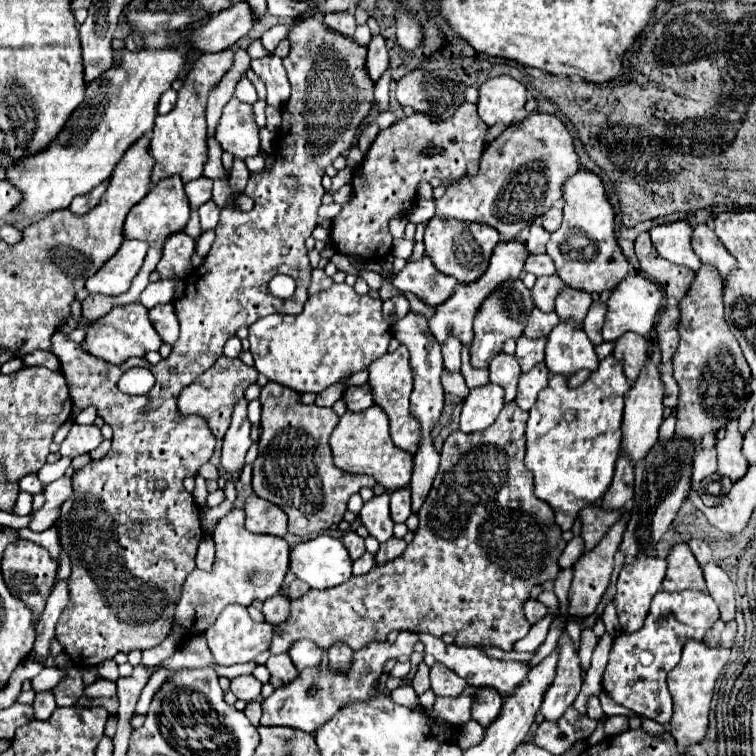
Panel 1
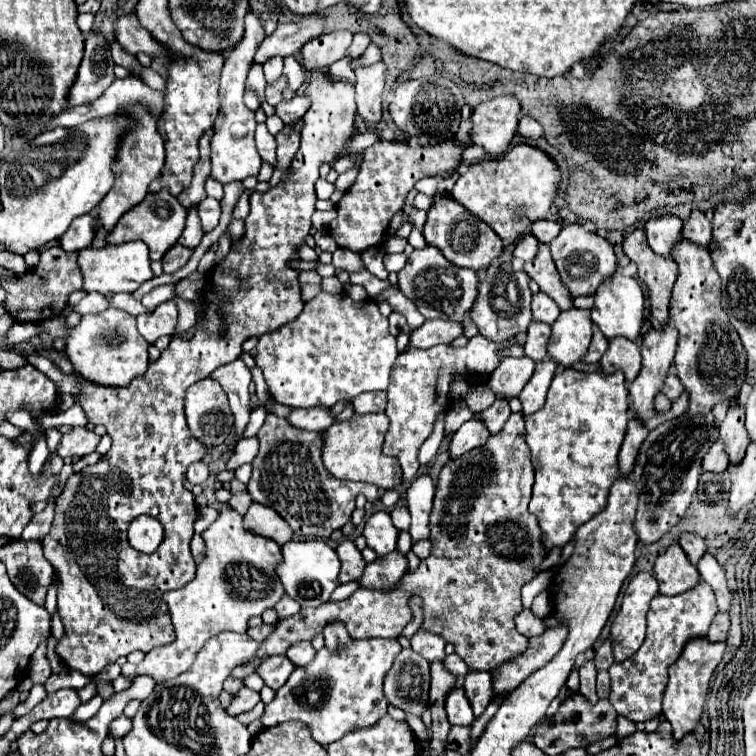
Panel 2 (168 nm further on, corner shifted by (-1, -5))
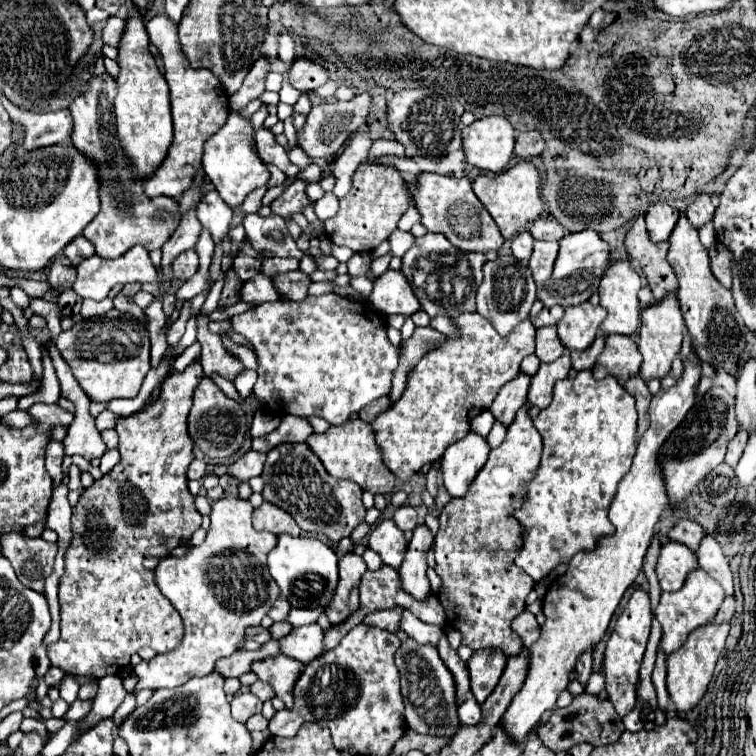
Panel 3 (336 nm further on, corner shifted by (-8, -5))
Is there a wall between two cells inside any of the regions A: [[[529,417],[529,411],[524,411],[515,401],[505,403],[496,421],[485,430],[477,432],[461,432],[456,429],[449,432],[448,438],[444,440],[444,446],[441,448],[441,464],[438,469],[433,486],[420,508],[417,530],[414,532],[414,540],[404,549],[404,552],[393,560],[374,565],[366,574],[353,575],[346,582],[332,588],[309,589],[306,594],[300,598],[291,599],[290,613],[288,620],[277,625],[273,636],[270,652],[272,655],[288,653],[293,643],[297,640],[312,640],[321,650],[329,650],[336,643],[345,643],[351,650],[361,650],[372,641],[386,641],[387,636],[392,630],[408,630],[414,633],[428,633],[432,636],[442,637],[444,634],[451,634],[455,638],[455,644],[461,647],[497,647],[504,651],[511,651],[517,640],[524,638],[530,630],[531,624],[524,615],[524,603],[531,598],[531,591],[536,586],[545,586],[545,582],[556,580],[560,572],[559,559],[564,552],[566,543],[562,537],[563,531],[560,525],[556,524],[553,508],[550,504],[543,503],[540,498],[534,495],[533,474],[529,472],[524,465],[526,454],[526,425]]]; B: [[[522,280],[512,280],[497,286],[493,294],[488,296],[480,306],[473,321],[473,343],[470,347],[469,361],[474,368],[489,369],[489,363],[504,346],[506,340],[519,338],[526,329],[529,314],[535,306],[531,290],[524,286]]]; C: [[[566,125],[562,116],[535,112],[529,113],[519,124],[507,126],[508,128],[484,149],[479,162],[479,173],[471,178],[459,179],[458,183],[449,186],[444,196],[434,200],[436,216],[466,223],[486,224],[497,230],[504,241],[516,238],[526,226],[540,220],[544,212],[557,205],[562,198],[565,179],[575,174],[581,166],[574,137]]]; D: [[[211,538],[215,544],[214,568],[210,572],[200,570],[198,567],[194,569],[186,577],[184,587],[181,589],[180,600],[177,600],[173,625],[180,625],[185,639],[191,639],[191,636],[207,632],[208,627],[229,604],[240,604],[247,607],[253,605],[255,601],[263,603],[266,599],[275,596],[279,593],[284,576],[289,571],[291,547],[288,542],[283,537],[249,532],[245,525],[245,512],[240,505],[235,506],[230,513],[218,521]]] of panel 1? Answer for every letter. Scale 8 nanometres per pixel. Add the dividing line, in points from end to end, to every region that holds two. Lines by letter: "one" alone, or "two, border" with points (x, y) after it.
A: one
B: one
C: one
D: one

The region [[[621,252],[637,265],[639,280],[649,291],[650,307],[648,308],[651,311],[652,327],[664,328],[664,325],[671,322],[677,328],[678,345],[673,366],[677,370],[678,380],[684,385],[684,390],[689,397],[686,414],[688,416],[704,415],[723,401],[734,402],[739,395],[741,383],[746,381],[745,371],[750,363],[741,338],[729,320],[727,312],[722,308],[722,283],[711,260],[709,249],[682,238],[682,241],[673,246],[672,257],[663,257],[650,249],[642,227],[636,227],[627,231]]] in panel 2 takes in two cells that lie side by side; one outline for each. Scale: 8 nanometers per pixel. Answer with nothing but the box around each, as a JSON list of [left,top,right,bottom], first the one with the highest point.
[[622,227,678,328],[668,238,750,415]]

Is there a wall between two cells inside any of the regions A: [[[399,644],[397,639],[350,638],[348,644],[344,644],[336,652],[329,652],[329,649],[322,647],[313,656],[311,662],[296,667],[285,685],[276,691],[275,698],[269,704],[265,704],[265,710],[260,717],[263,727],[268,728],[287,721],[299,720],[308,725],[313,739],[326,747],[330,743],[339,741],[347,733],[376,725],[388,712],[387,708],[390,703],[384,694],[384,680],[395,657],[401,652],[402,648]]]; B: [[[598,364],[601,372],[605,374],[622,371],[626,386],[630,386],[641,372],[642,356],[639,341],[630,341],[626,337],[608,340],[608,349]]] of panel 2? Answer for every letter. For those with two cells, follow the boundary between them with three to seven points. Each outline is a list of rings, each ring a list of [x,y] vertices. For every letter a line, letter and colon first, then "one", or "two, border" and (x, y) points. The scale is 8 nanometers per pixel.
A: one
B: one

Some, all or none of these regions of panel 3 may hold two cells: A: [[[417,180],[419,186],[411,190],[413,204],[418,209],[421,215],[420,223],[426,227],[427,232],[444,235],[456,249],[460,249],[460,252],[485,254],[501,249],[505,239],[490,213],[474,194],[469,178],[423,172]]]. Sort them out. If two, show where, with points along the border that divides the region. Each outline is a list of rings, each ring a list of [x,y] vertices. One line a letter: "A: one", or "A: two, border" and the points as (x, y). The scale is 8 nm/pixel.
A: one

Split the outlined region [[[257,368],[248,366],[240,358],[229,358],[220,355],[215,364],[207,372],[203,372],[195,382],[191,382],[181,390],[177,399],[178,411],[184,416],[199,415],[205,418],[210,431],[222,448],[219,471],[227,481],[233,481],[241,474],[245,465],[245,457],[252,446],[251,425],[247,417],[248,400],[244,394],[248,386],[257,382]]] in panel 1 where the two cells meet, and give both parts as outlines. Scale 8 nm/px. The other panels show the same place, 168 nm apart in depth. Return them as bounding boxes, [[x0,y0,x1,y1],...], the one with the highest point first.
[[177,355,257,441],[219,398,252,481]]

